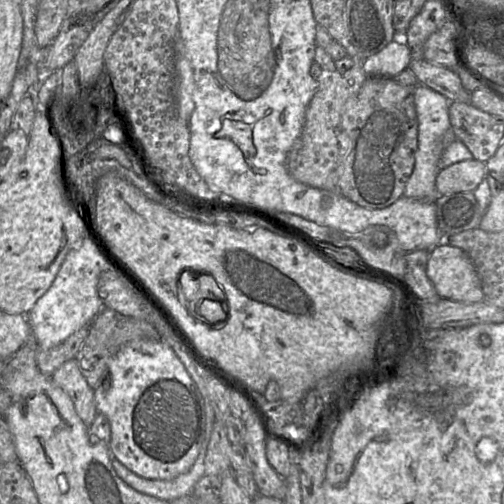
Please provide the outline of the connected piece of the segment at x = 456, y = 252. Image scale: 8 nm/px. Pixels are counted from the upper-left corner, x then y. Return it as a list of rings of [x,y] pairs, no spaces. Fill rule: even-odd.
[[[445,241],[430,250],[427,276],[443,299],[463,303],[484,299],[480,278],[469,256]]]

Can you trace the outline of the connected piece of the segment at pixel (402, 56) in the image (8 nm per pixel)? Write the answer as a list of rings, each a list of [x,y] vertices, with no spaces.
[[[392,41],[381,51],[365,60],[364,70],[367,77],[394,78],[408,68],[412,59],[413,54],[407,44]]]

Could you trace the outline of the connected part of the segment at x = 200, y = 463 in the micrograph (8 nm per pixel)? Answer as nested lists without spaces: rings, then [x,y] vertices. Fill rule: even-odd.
[[[207,429],[205,440],[193,466],[185,473],[167,480],[153,480],[140,477],[126,468],[111,453],[110,459],[116,474],[132,489],[161,500],[174,500],[193,492],[197,481],[205,475],[205,457],[207,452]]]

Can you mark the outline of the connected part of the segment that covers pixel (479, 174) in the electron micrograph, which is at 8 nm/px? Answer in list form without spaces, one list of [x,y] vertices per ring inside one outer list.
[[[478,160],[454,163],[439,171],[436,189],[440,196],[473,192],[486,176],[486,165]]]

